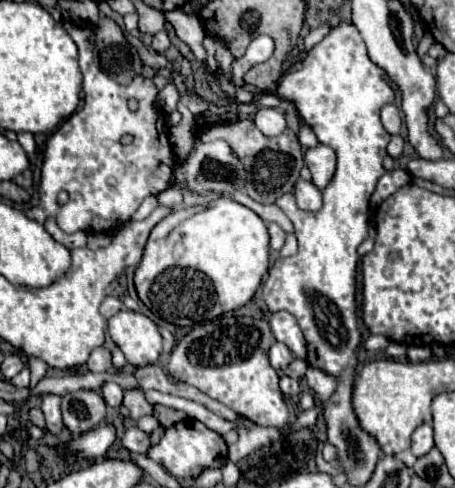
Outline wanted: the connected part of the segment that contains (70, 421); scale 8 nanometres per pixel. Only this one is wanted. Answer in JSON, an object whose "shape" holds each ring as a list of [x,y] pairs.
{"shape":[[[77,390],[63,396],[63,424],[73,436],[95,428],[105,418],[105,402],[93,390]]]}

